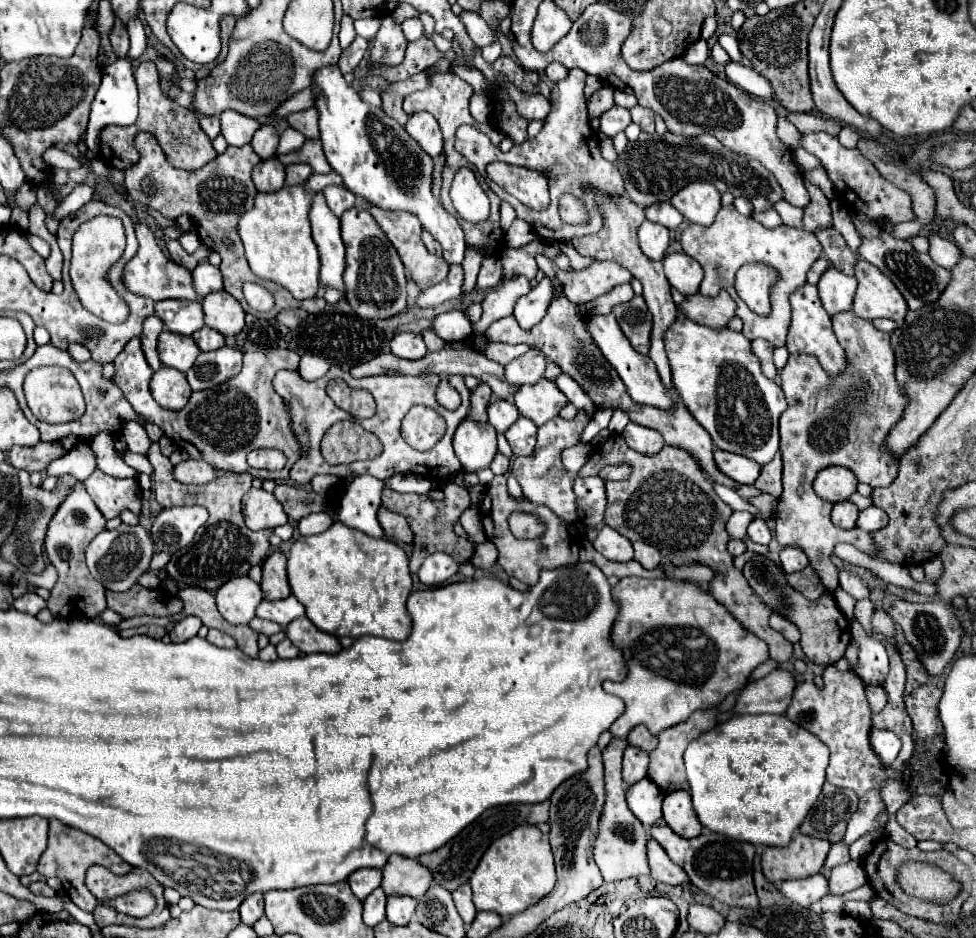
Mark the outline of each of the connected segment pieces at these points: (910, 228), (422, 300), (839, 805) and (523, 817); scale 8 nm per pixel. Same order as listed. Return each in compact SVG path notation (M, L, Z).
M902 222L902 224L898 224L898 226L894 226L894 230L890 232L890 236L894 236L894 238L914 238L914 236L918 236L918 232L920 232L920 222Z
M450 266L448 278L444 282L438 282L436 286L430 286L422 296L416 298L416 304L420 308L434 308L446 300L454 300L460 296L462 290L462 266Z
M826 782L818 802L802 822L800 832L814 838L824 838L832 844L840 842L850 816L856 812L856 804L858 798L852 790L844 790Z
M550 800L540 802L540 804L508 804L508 806L496 806L486 810L480 818L476 818L468 828L464 828L464 832L460 832L456 838L452 838L446 846L438 848L436 852L430 854L422 854L418 858L418 862L422 866L426 866L432 872L432 878L438 886L446 888L446 890L456 890L460 884L468 882L474 868L478 866L482 854L486 852L486 848L500 836L504 836L506 832L514 830L520 824L540 824L548 820L548 808L550 808Z

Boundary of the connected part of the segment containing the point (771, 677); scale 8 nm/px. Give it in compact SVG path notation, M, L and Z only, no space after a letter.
M776 668L768 676L750 682L736 700L734 714L784 714L796 680L788 670Z

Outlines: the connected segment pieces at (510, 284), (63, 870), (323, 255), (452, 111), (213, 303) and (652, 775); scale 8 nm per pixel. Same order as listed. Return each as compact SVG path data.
M524 276L504 280L490 294L486 294L481 303L482 316L476 324L472 325L473 330L485 333L494 320L512 315L516 300L528 292L530 292L530 284Z
M50 820L50 834L48 834L48 848L42 854L40 862L38 862L38 872L46 878L50 876L58 876L62 880L64 890L68 892L68 896L72 898L72 902L84 910L84 912L94 912L96 906L102 904L102 900L96 900L96 896L90 894L90 890L84 884L84 874L86 868L90 868L92 864L102 864L106 866L110 872L114 874L128 874L132 870L130 864L126 864L112 848L108 848L106 844L102 844L100 840L96 840L90 834L84 834L82 830L70 828L66 824L62 824L60 820Z
M318 192L310 210L312 238L320 252L320 284L346 294L342 274L346 270L346 248L340 238L340 218L330 212L324 196Z
M434 74L432 80L430 80L430 88L426 88L426 90L422 90L422 92L408 94L406 100L404 100L404 112L406 112L408 116L414 114L414 112L426 110L426 112L430 112L430 114L438 120L438 124L440 124L440 130L442 130L442 134L444 134L444 154L446 154L446 166L444 166L444 180L442 180L442 196L440 196L440 202L442 202L442 206L444 206L450 214L452 214L454 210L452 210L452 200L450 200L450 196L448 196L448 190L450 190L450 182L452 182L454 174L456 174L458 168L460 168L460 154L454 150L454 134L456 134L456 128L458 128L460 124L472 124L472 126L476 126L480 132L488 134L488 138L490 138L494 144L500 144L502 138L504 138L504 134L502 134L498 128L494 128L494 124L478 124L478 122L470 116L468 100L470 100L472 94L474 94L472 88L470 88L464 80L460 80L458 76L454 76L454 74Z
M226 290L208 294L202 300L206 326L218 330L224 336L236 336L244 328L244 310L240 302Z
M710 708L710 710L698 710L694 712L686 722L682 724L676 724L672 728L666 728L658 734L658 746L654 752L650 752L650 768L648 768L648 778L658 784L658 788L662 790L674 790L674 788L682 788L682 790L688 790L688 782L686 782L686 772L684 772L684 760L682 760L682 754L686 750L686 746L698 738L700 734L712 730L716 726L716 716L718 716L718 710L716 708Z

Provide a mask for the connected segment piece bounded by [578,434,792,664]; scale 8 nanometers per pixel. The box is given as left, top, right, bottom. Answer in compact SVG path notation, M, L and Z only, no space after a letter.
M612 434L602 446L596 448L586 466L578 472L578 476L596 476L604 466L622 462L632 464L634 472L626 482L606 482L606 524L610 528L616 528L632 542L640 540L658 548L664 562L672 562L674 566L706 564L716 570L716 576L710 582L712 596L720 604L724 604L730 614L734 614L744 630L762 638L770 646L770 658L774 662L786 662L792 656L792 644L768 626L768 616L772 614L772 610L762 604L762 600L752 592L742 572L734 568L732 556L726 550L730 536L724 526L732 510L716 496L712 482L704 478L690 454L682 448L664 446L660 454L644 456L640 452L634 452L622 436Z

